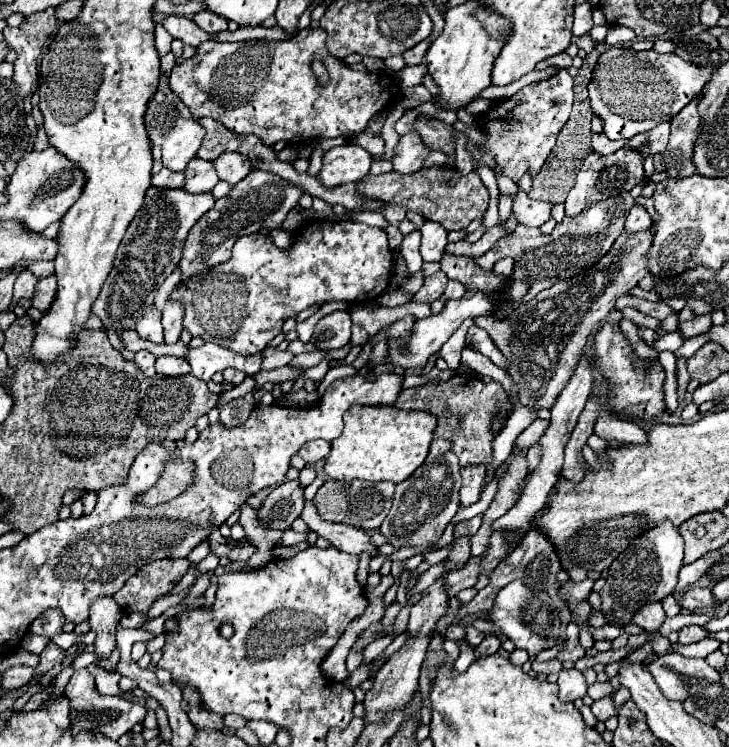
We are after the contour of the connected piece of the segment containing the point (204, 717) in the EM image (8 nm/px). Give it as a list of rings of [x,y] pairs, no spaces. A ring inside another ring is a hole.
[[[201,705],[191,709],[187,715],[189,715],[189,721],[195,725],[195,729],[215,729],[215,731],[219,731],[223,727],[223,717],[213,715],[211,711],[207,711]]]

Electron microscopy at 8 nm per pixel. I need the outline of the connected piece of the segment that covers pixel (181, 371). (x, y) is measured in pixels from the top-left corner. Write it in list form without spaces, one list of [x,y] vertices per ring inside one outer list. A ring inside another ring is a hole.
[[[159,357],[157,359],[157,373],[167,377],[181,377],[191,371],[189,363],[183,357]]]

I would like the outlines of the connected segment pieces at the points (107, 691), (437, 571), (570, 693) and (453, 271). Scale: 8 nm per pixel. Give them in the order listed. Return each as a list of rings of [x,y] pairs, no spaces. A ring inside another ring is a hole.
[[[90,664],[87,670],[93,676],[99,693],[110,696],[120,695],[119,681],[122,676],[118,672],[108,672],[94,664]]]
[[[446,559],[438,564],[430,566],[428,571],[424,572],[418,578],[418,582],[411,590],[409,590],[409,593],[411,595],[415,593],[419,593],[424,591],[427,587],[429,587],[433,583],[433,581],[435,581],[435,579],[439,577],[439,575],[442,575],[444,571],[445,561]]]
[[[561,669],[559,671],[559,697],[563,701],[575,701],[575,699],[583,699],[587,693],[587,683],[581,671],[577,669]]]
[[[445,253],[439,263],[441,263],[441,271],[449,279],[461,281],[467,289],[497,291],[497,289],[503,289],[507,283],[505,277],[501,277],[493,271],[481,269],[473,259],[467,259],[467,257],[455,257],[455,255]]]

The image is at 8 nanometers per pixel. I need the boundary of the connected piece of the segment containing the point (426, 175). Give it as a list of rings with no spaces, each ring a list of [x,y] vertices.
[[[431,167],[421,169],[411,175],[399,175],[395,171],[383,175],[367,175],[357,181],[357,193],[367,199],[381,199],[385,203],[399,203],[409,211],[423,215],[429,221],[441,223],[447,231],[465,229],[473,219],[481,219],[489,205],[489,193],[481,183],[479,175],[471,171],[469,175],[461,175],[453,167]]]

